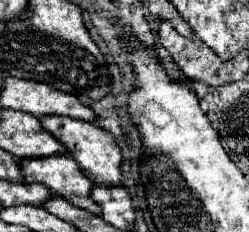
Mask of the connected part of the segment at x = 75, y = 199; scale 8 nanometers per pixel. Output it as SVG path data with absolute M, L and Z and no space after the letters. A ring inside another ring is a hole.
M49 155L35 159L19 159L21 175L27 183L43 183L55 195L61 195L69 203L99 213L97 203L91 199L91 181L81 173L69 155Z

